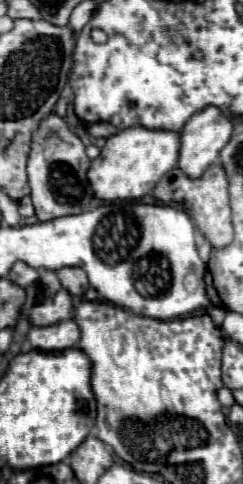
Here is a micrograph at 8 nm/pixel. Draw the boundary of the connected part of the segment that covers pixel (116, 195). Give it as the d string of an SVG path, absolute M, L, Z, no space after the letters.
M132 126L120 130L106 140L100 156L92 160L88 170L90 186L96 198L102 200L126 200L142 198L154 190L158 180L178 164L180 134L170 130L150 130L144 126Z

